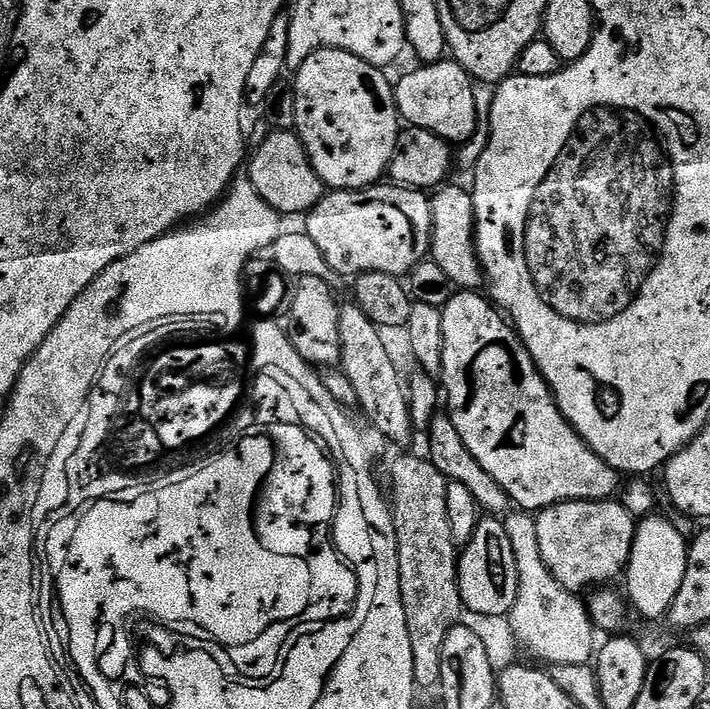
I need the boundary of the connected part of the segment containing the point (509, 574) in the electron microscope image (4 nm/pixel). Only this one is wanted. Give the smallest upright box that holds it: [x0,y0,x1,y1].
[458,515,518,617]

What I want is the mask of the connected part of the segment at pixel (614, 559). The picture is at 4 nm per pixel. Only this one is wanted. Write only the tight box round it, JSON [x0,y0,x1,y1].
[536,499,637,594]

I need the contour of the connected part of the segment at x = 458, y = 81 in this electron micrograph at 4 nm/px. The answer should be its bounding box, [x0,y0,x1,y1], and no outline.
[394,58,482,146]

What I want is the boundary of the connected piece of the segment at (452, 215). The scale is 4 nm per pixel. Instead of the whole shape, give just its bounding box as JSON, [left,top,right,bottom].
[430,183,486,290]

